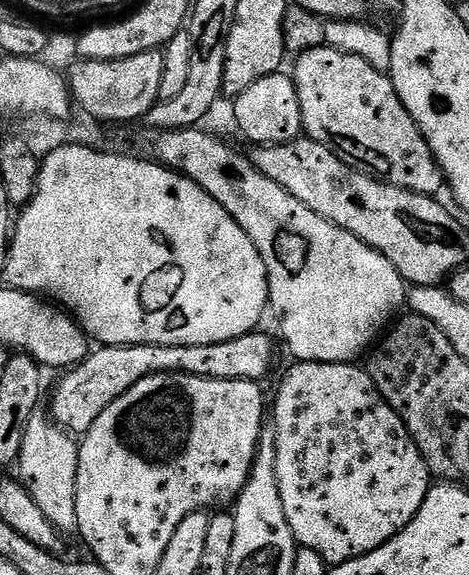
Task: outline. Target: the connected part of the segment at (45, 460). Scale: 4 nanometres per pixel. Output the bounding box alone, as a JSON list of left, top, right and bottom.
[20,415,79,535]

